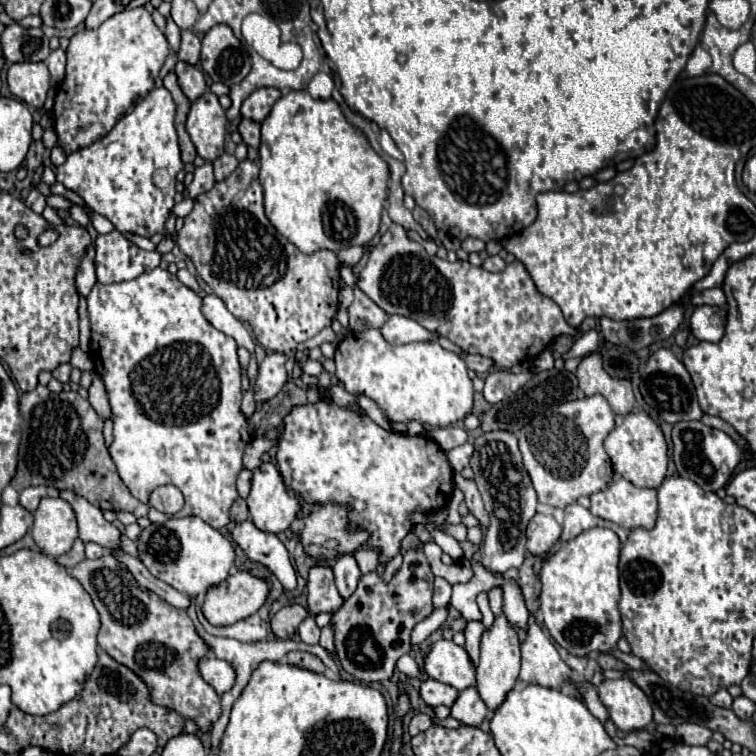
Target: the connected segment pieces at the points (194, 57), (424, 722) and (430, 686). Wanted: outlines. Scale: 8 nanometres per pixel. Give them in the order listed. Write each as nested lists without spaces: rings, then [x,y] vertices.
[[[183,31],[181,33],[181,49],[179,49],[179,59],[195,65],[199,61],[199,51],[201,51],[201,41],[197,39],[197,35],[193,31]]]
[[[424,713],[416,714],[409,726],[408,732],[413,737],[423,731],[426,731],[430,726],[432,726],[432,718]]]
[[[433,679],[421,683],[419,693],[421,693],[423,701],[425,701],[427,705],[433,705],[433,707],[437,707],[437,705],[447,705],[447,707],[451,707],[453,701],[455,701],[457,695],[459,695],[457,689],[445,685],[445,683],[433,681]]]

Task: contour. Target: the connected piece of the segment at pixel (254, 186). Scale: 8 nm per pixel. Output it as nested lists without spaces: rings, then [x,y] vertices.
[[[245,159],[227,179],[217,181],[213,189],[201,193],[195,199],[193,211],[185,217],[185,223],[177,233],[177,245],[193,261],[201,279],[217,293],[217,297],[223,299],[227,309],[239,321],[249,323],[259,345],[273,353],[293,353],[299,343],[315,337],[335,319],[341,283],[339,261],[333,251],[303,255],[293,243],[277,233],[263,213],[263,191],[257,175],[259,167]]]

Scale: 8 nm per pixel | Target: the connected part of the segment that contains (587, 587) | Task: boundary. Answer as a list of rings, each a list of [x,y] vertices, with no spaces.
[[[595,527],[563,543],[539,573],[543,623],[551,637],[577,657],[591,651],[611,651],[623,633],[618,609],[619,549],[617,533]]]

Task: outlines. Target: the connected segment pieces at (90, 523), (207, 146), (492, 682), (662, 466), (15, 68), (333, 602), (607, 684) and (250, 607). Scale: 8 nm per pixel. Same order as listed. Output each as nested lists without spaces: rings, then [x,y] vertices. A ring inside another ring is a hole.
[[[61,491],[61,499],[65,499],[77,515],[81,541],[93,541],[109,551],[117,551],[121,547],[121,531],[113,523],[105,521],[99,507],[91,505],[87,499],[75,495],[73,491]]]
[[[207,91],[191,103],[187,115],[187,133],[205,161],[215,161],[225,149],[225,111],[215,93]]]
[[[505,615],[497,617],[493,627],[487,629],[481,637],[481,659],[475,671],[475,687],[489,711],[497,711],[501,703],[505,701],[505,695],[513,689],[521,665],[521,653],[519,653],[519,639],[515,629],[509,625]]]
[[[629,413],[623,423],[615,427],[605,439],[605,451],[611,457],[613,471],[623,479],[631,481],[635,487],[657,489],[665,479],[667,471],[667,443],[663,431],[653,423],[647,413]]]
[[[13,63],[7,69],[9,91],[27,105],[41,109],[49,91],[49,69],[39,63]]]
[[[313,565],[307,577],[307,599],[309,599],[309,615],[317,613],[333,613],[341,607],[343,599],[335,587],[333,569],[329,565]]]
[[[627,677],[603,681],[597,687],[611,721],[623,733],[645,729],[653,721],[653,709],[647,695]]]
[[[237,571],[207,591],[203,615],[211,625],[231,625],[257,613],[265,605],[267,595],[269,585],[265,579]]]

